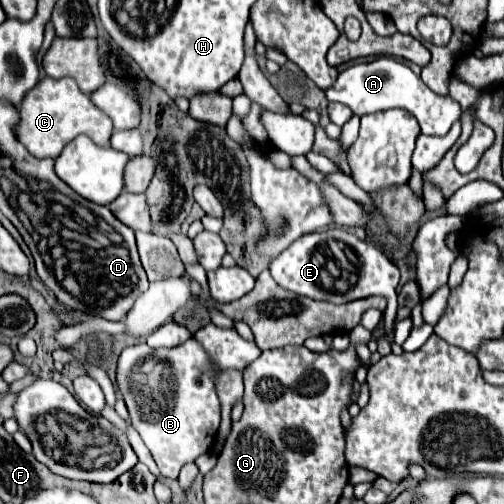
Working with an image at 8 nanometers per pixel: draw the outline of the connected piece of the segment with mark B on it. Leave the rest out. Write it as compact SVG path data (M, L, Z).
M189 338L187 342L173 348L153 348L153 350L151 346L141 342L127 346L121 352L115 370L115 384L127 404L133 426L141 434L145 446L149 448L155 464L159 466L161 476L177 478L183 464L195 462L197 456L205 454L211 448L221 424L221 402L215 390L217 374L219 368L195 338Z

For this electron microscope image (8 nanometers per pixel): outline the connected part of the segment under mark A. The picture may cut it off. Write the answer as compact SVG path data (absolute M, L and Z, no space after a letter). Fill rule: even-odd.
M387 56L375 58L373 62L353 64L347 70L339 72L333 86L325 90L325 98L329 102L339 102L339 104L349 106L351 112L357 116L381 112L391 106L405 108L417 118L417 122L421 126L421 134L429 134L429 136L445 136L449 132L451 124L455 122L455 118L461 116L461 108L455 100L451 100L449 96L439 96L439 94L431 92L423 84L423 80L411 72L411 68L407 64L387 58Z

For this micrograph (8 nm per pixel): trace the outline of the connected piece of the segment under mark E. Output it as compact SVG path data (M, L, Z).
M339 228L301 236L269 264L269 272L281 288L313 300L345 304L359 298L383 296L389 304L397 302L397 266L371 242L361 240Z

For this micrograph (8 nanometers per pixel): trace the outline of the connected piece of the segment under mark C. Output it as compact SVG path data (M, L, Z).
M43 78L37 82L35 88L31 88L21 106L19 106L19 122L15 126L17 140L35 156L35 158L57 158L65 144L69 144L75 136L85 134L89 136L97 146L109 146L109 138L113 132L113 124L109 116L103 116L95 104L91 104L91 98L83 94L75 80L71 78Z

